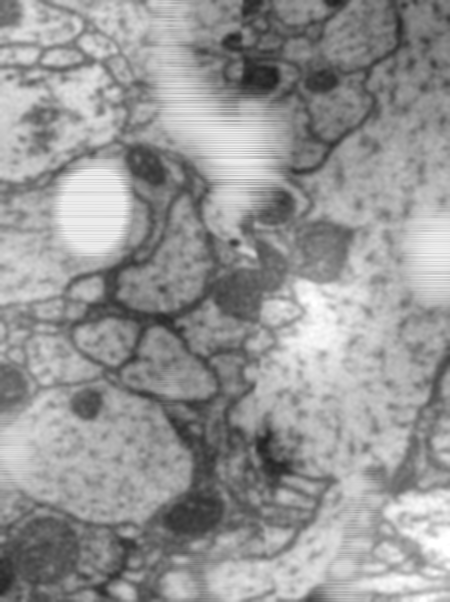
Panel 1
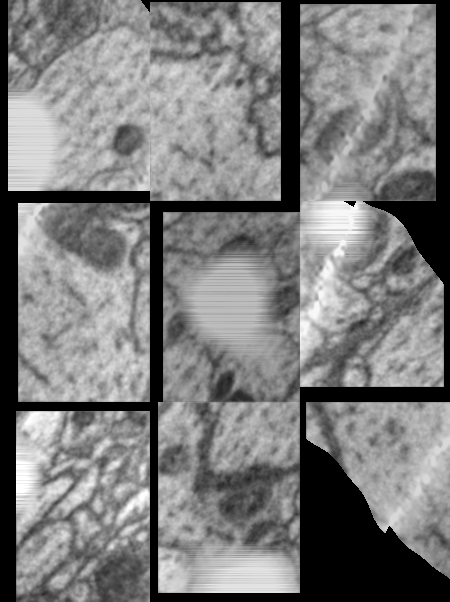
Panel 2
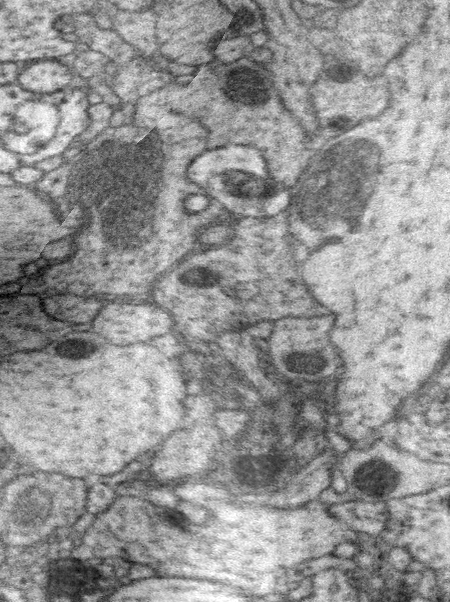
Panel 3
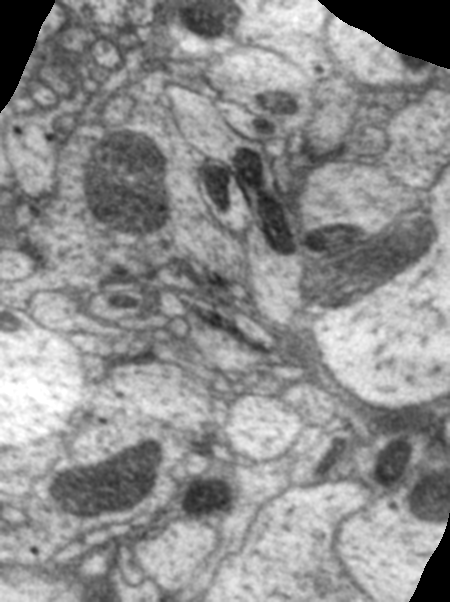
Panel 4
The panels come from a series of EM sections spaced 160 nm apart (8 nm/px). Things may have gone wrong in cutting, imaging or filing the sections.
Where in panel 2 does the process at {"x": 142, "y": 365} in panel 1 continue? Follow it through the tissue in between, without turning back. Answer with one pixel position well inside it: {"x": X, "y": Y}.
{"x": 381, "y": 20}

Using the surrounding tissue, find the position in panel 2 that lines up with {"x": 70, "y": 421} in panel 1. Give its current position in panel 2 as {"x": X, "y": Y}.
{"x": 122, "y": 110}

